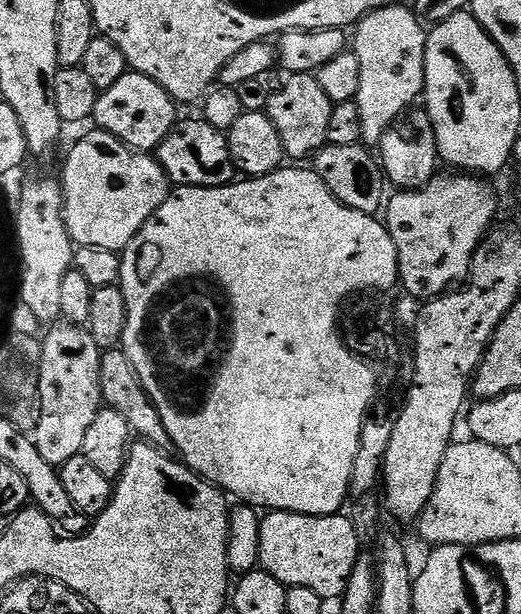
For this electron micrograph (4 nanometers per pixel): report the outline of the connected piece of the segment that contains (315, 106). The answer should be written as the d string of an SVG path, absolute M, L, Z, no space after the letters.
M293 73L279 86L279 90L269 99L266 109L268 119L277 127L277 135L281 135L283 152L288 158L307 157L314 158L315 154L327 144L329 135L329 115L333 103L321 83L310 73Z

